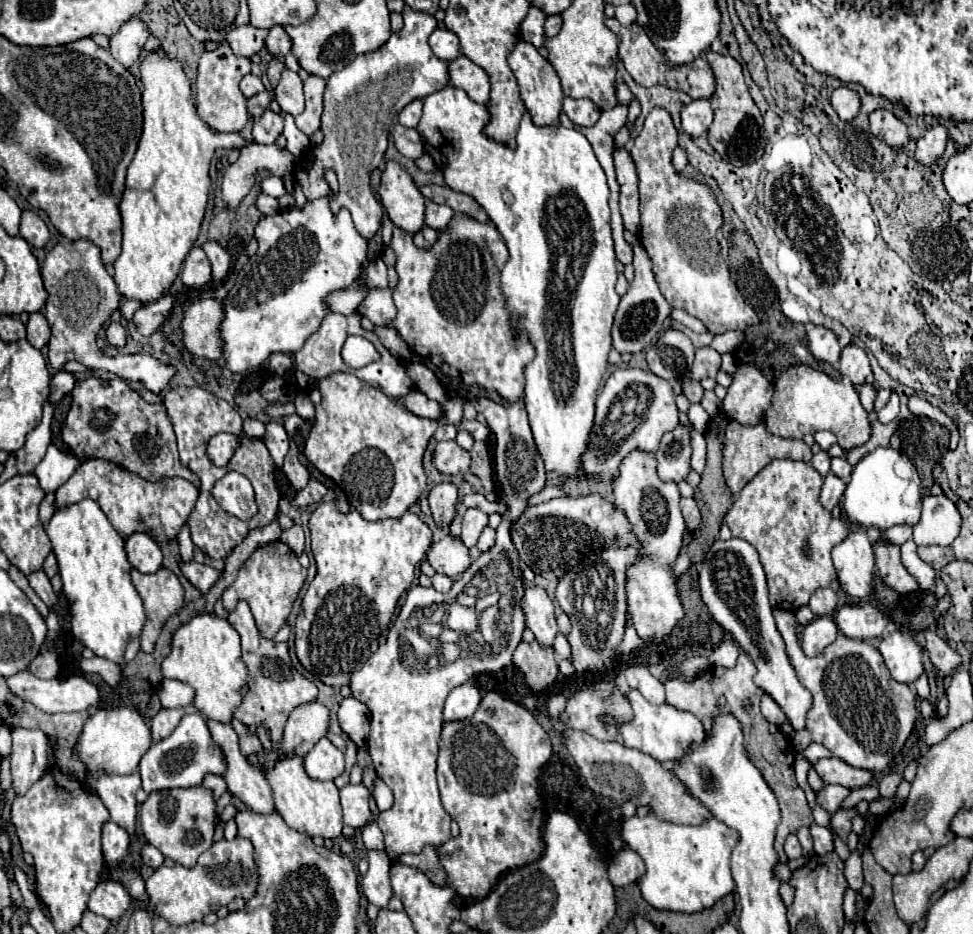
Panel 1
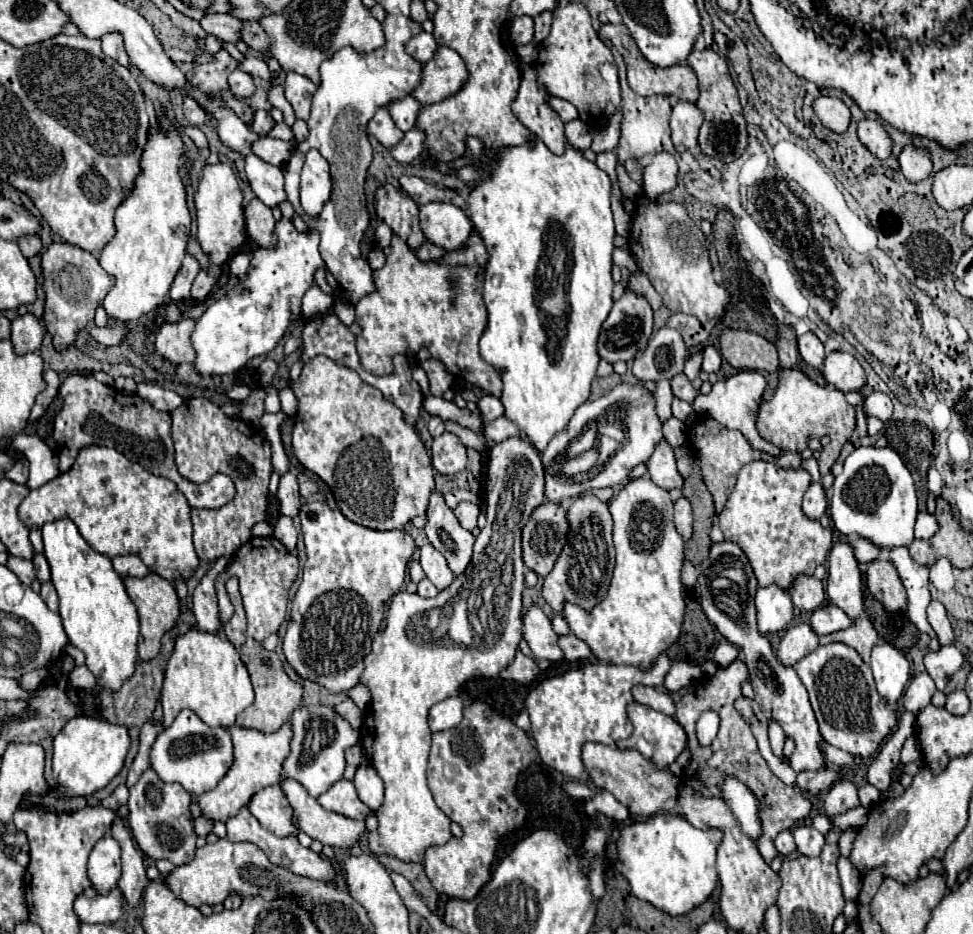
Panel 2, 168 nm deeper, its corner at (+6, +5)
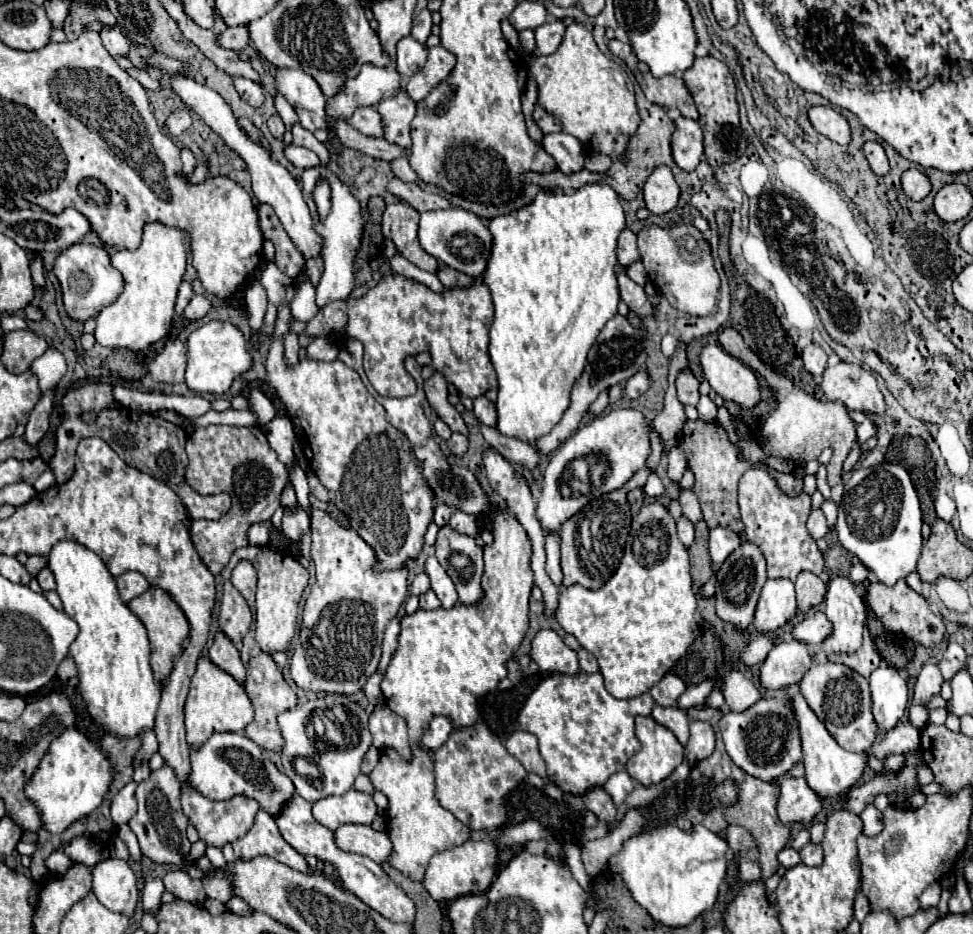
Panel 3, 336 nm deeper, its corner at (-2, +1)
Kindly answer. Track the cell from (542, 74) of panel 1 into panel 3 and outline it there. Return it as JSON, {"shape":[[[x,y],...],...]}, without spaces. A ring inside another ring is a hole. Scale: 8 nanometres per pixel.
{"shape":[[[546,134],[544,150],[556,160],[562,174],[574,174],[584,168],[582,144],[570,134]]]}

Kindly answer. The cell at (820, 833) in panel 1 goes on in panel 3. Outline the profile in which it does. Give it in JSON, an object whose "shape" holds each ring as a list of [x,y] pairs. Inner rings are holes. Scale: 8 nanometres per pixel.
{"shape":[[[808,842],[800,850],[800,858],[802,858],[802,864],[806,864],[806,866],[820,866],[822,864],[822,846]]]}

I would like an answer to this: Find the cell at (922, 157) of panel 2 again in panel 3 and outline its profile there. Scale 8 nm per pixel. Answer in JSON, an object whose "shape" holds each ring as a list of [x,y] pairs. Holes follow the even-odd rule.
{"shape":[[[916,168],[902,174],[902,190],[910,200],[924,200],[930,192],[930,180]]]}

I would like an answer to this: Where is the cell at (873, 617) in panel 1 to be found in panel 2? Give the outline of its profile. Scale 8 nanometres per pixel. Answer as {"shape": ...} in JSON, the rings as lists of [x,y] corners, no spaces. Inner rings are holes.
{"shape":[[[826,604],[826,606],[820,606],[812,616],[810,616],[810,626],[814,628],[816,634],[832,634],[832,632],[838,632],[838,630],[844,630],[844,628],[850,628],[854,624],[854,620],[844,612],[840,610],[838,606],[834,604]]]}

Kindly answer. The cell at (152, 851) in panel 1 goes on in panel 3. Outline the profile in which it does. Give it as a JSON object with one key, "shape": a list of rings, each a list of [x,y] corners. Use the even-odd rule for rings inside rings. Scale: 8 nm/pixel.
{"shape":[[[148,880],[146,886],[144,886],[144,892],[142,892],[142,906],[144,906],[144,912],[148,914],[158,914],[162,902],[162,892],[164,892],[164,884],[162,880]]]}

